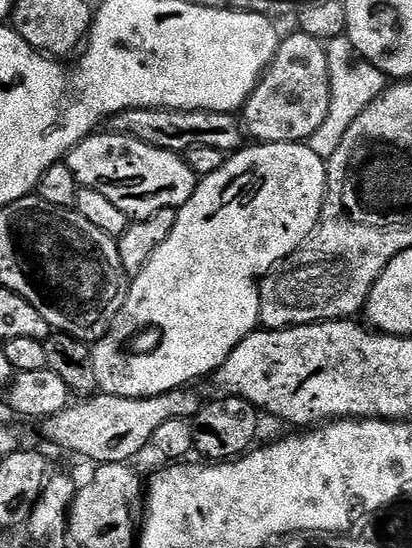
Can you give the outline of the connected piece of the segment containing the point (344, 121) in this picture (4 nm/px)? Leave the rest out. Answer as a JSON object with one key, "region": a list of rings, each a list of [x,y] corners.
{"region":[[[341,33],[337,38],[328,40],[325,52],[331,85],[331,105],[327,109],[327,117],[323,117],[323,125],[315,129],[315,133],[307,142],[312,151],[319,153],[319,157],[327,161],[335,153],[335,149],[339,149],[347,129],[351,129],[359,113],[366,111],[385,91],[387,77],[379,69],[375,69],[375,65],[359,61],[355,45],[348,34]]]}

